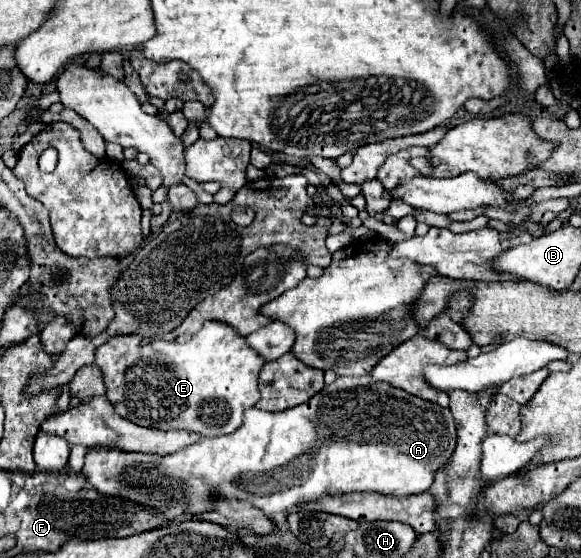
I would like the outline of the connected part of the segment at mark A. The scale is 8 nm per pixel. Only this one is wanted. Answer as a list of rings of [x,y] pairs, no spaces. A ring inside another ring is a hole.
[[[364,375],[338,377],[332,385],[324,385],[310,401],[288,411],[268,413],[252,407],[244,411],[244,421],[236,431],[220,437],[202,437],[202,441],[170,455],[130,455],[120,449],[88,449],[82,473],[98,493],[122,497],[146,509],[158,509],[166,521],[196,519],[212,511],[218,499],[248,501],[266,517],[274,517],[278,513],[298,513],[300,505],[318,501],[324,495],[384,493],[408,497],[426,493],[454,449],[456,421],[448,407],[408,395],[402,389]]]

